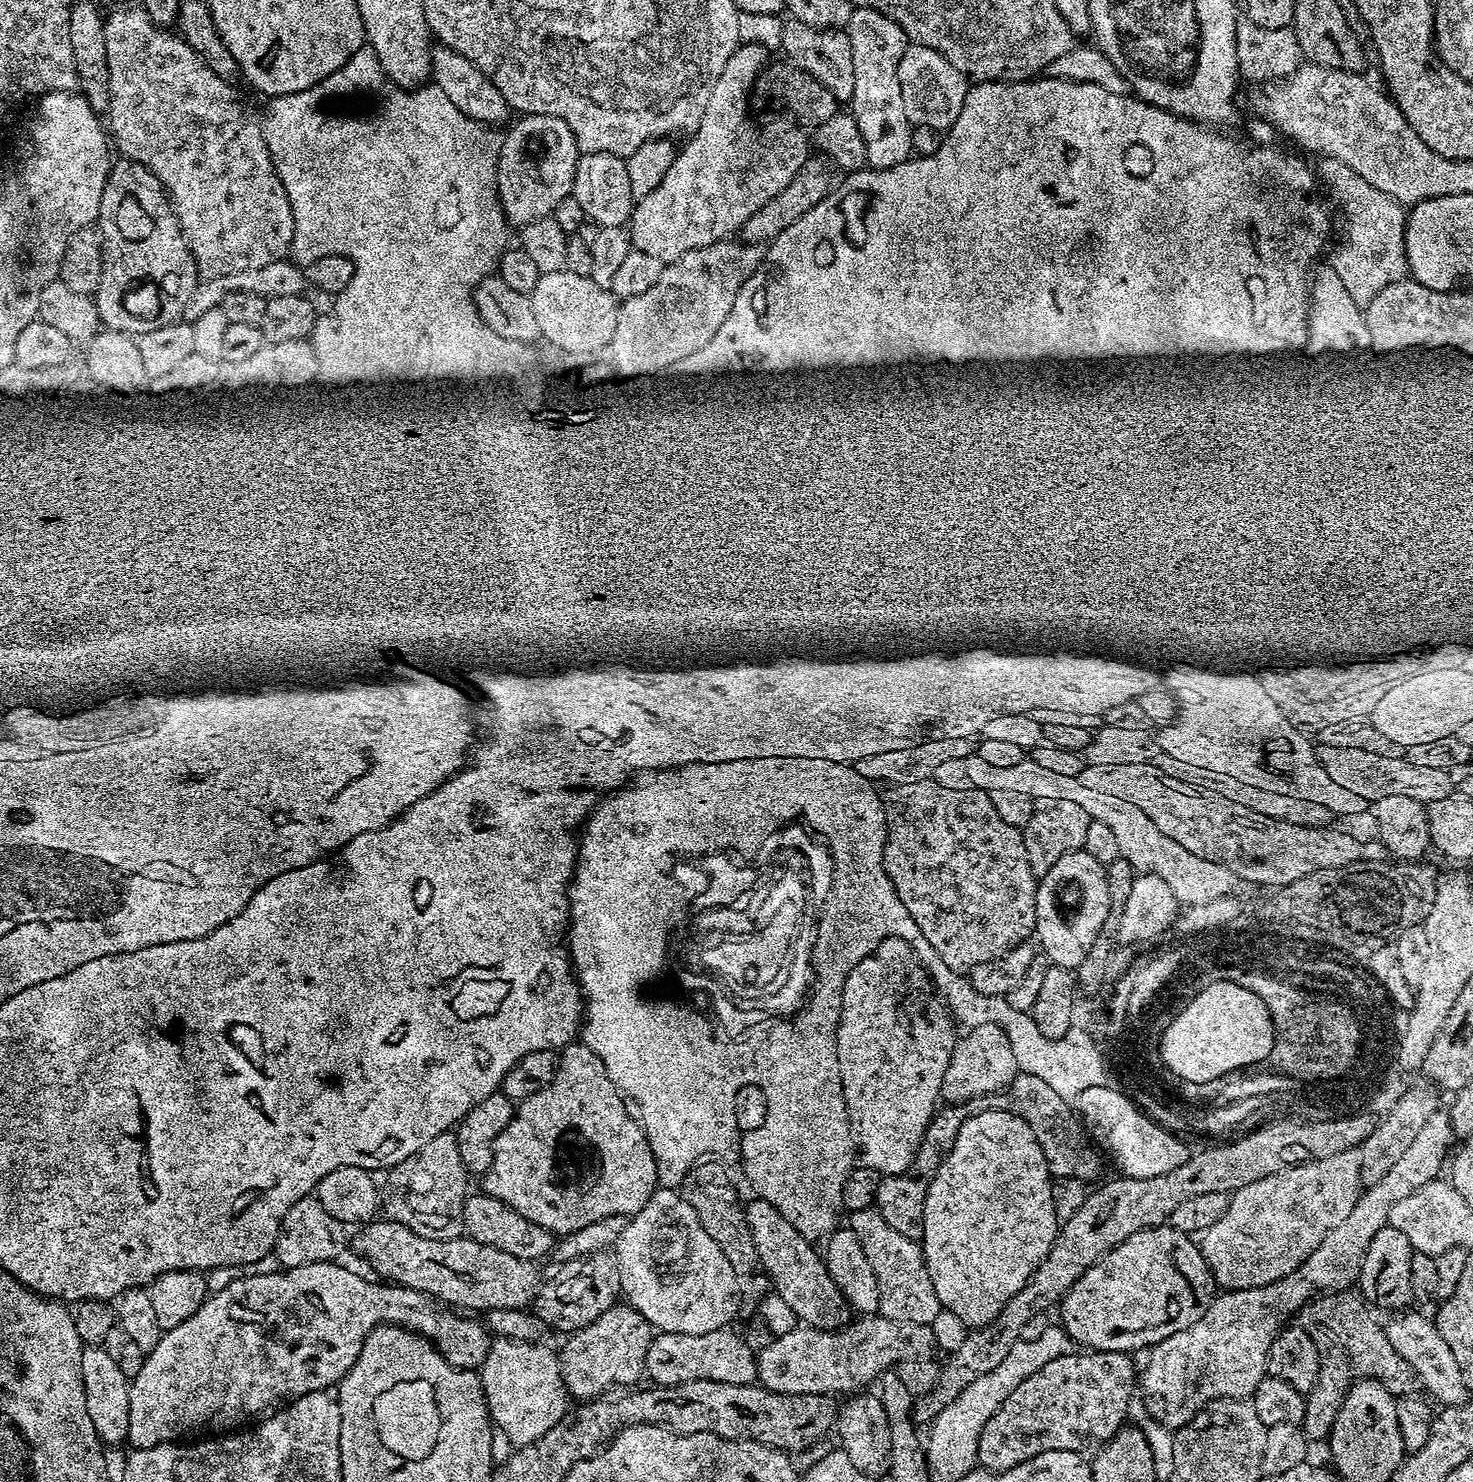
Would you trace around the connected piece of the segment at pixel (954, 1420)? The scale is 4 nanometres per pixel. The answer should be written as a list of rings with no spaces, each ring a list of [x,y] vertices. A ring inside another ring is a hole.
[[[1048,1328],[1041,1336],[1036,1336],[1033,1340],[1028,1339],[1021,1338],[994,1370],[975,1378],[974,1382],[966,1386],[960,1396],[955,1398],[950,1406],[942,1409],[932,1421],[932,1440],[944,1451],[946,1459],[952,1460],[955,1456],[960,1456],[961,1462],[968,1464],[964,1466],[975,1465],[972,1463],[976,1460],[976,1451],[981,1451],[984,1427],[1002,1406],[1002,1402],[1010,1398],[1010,1390],[1015,1390],[1018,1382],[1030,1378],[1034,1370],[1042,1370],[1046,1362],[1063,1356],[1069,1347],[1068,1336],[1060,1328]]]

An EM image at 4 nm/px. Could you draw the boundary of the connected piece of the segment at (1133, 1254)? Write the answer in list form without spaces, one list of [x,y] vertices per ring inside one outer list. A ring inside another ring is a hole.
[[[1176,1222],[1142,1228],[1105,1253],[1069,1289],[1062,1301],[1065,1314],[1088,1332],[1101,1332],[1104,1336],[1111,1332],[1156,1332],[1157,1341],[1198,1322],[1218,1295],[1216,1276],[1195,1234],[1184,1224],[1172,1223]]]

